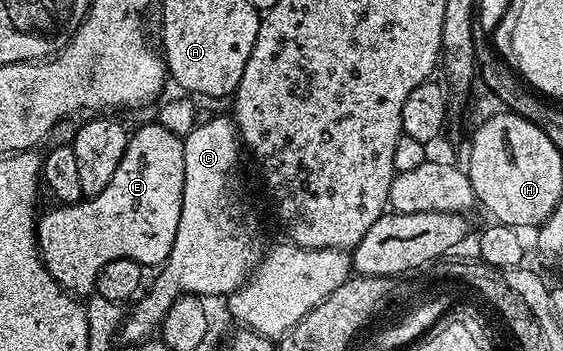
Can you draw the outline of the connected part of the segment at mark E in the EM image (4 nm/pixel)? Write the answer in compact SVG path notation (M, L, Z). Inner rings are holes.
M159 121L133 130L114 178L102 193L79 203L53 206L53 211L39 216L36 246L50 277L65 291L85 297L95 292L98 273L110 261L129 259L148 269L163 264L174 245L174 233L178 233L178 217L182 217L185 173L181 136Z

